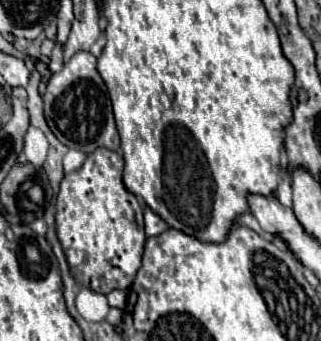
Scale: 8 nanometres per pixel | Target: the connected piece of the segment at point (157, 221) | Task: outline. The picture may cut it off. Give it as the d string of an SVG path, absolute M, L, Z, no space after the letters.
M147 206L143 208L145 212L145 234L147 236L159 236L159 234L163 234L163 230L167 230L167 224L153 212L153 210L149 210Z

